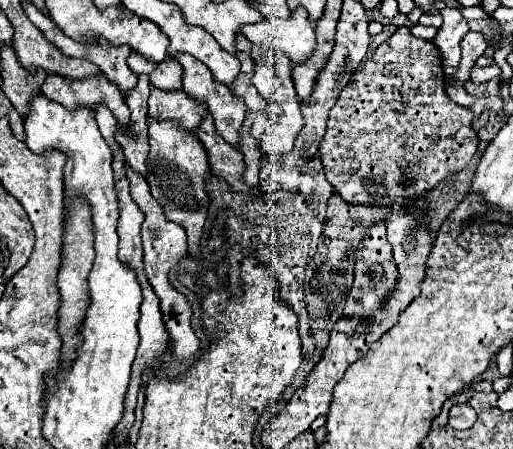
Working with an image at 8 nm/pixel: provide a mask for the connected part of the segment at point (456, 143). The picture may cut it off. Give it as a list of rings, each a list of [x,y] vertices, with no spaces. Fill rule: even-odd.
[[[399,27],[373,51],[363,67],[353,73],[329,113],[327,133],[319,145],[327,181],[353,205],[389,207],[397,197],[427,193],[441,179],[459,173],[475,155],[479,139],[471,129],[471,121],[471,109],[461,109],[445,97],[445,73],[441,73],[439,49],[431,41],[413,37],[409,27]]]

